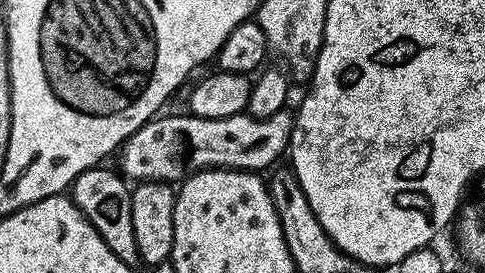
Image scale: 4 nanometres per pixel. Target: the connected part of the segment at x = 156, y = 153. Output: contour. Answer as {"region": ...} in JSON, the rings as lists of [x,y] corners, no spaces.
{"region":[[[290,109],[272,113],[267,119],[256,119],[249,113],[219,119],[205,119],[189,113],[165,115],[136,129],[117,152],[117,166],[127,180],[173,184],[207,167],[262,173],[265,167],[273,168],[273,163],[287,154],[290,135],[294,132],[295,112]]]}

